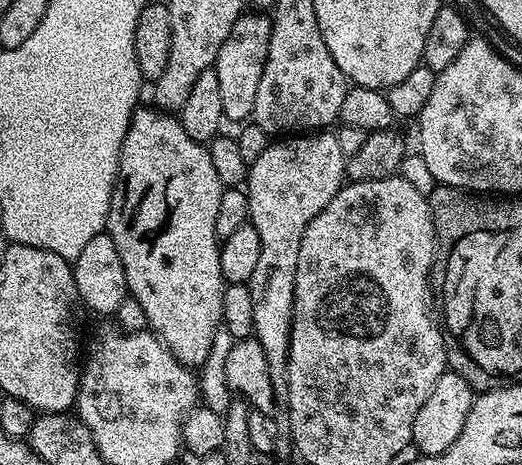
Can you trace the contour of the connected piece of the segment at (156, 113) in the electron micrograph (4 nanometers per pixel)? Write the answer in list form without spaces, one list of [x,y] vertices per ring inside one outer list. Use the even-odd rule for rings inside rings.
[[[158,107],[151,109],[136,108],[135,114],[131,117],[131,122],[127,128],[127,134],[121,147],[119,156],[119,173],[115,176],[115,190],[111,192],[111,206],[107,212],[106,232],[111,234],[113,243],[117,243],[117,255],[121,255],[121,263],[125,267],[125,279],[127,280],[127,291],[129,296],[137,299],[141,307],[145,310],[150,332],[162,341],[165,348],[172,353],[182,365],[188,367],[200,367],[205,363],[206,356],[209,355],[213,344],[214,335],[221,329],[223,312],[221,303],[223,302],[223,291],[225,282],[221,263],[219,262],[220,238],[215,236],[217,231],[217,207],[221,203],[221,195],[225,186],[217,179],[217,170],[213,167],[210,148],[202,141],[189,139],[185,135],[185,127],[180,123],[178,116],[164,111]]]

